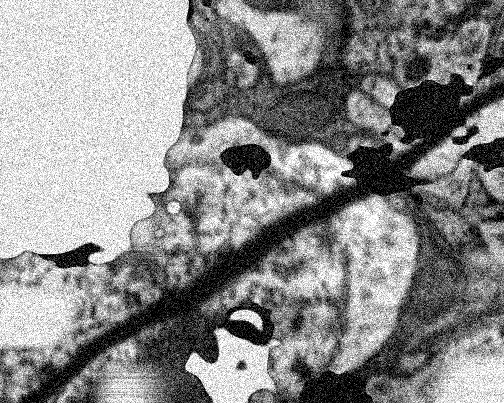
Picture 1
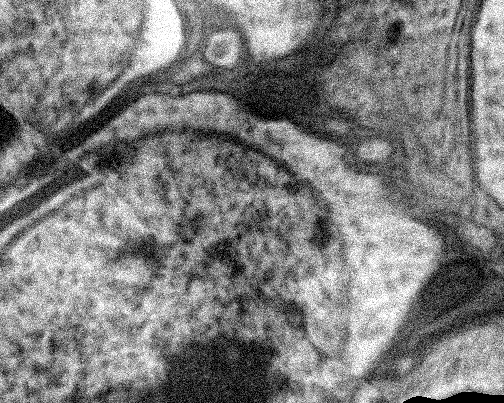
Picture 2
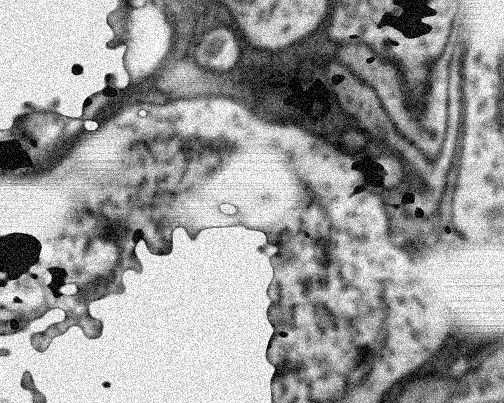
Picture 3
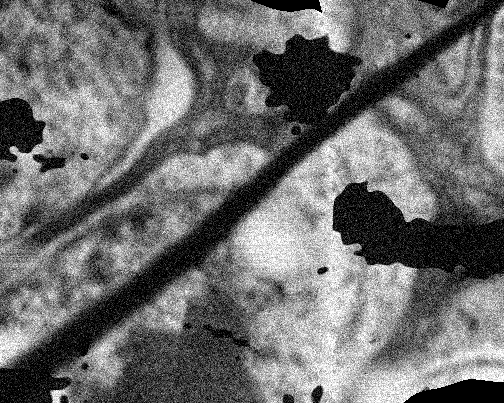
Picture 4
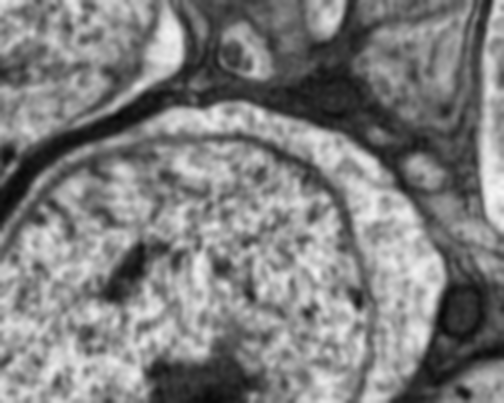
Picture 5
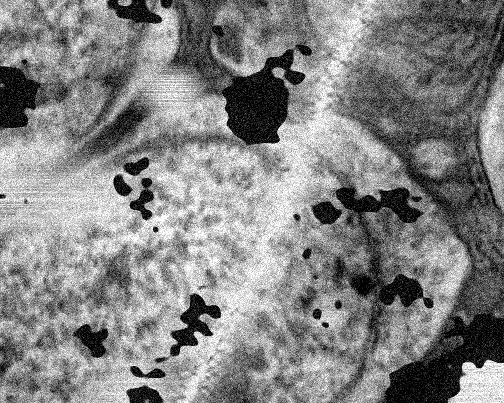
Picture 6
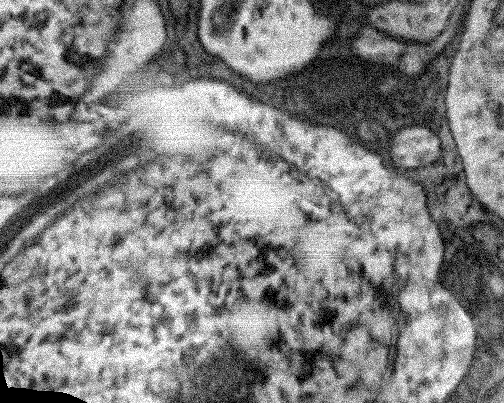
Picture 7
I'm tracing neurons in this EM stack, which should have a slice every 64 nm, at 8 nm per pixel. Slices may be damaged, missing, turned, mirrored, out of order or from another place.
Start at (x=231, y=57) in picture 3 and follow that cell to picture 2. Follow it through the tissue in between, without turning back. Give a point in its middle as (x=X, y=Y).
(x=223, y=50)

